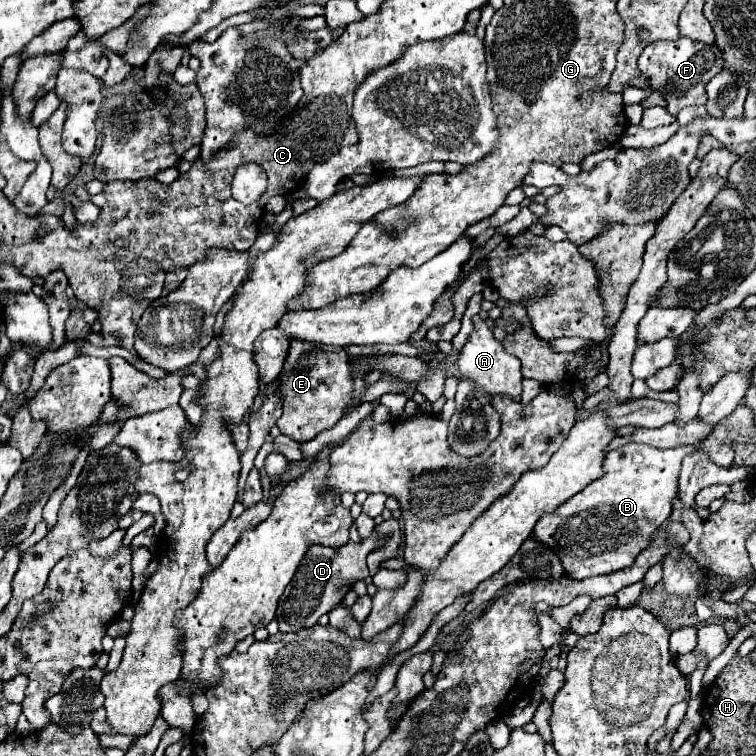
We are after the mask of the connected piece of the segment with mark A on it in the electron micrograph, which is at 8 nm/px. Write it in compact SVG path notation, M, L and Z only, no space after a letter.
M474 315L472 323L474 323L474 331L472 331L468 343L464 345L464 349L458 355L460 373L466 379L470 379L472 383L476 383L488 395L502 395L502 397L512 397L512 399L520 397L524 377L522 377L522 371L520 371L518 357L504 351L502 343L494 339L492 331L488 329L488 325L484 323L484 319L480 315Z

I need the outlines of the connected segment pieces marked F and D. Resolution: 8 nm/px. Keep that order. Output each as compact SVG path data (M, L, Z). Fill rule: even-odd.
M676 39L676 41L658 41L644 49L640 61L640 71L656 83L654 89L664 91L666 109L672 115L678 115L684 107L704 105L706 103L706 83L722 71L722 55L716 45L706 45L692 39Z
M378 529L372 531L370 537L362 539L360 543L348 541L346 545L332 549L324 545L310 545L294 579L282 593L276 609L276 621L280 625L282 633L288 633L288 629L306 629L318 623L318 619L324 613L330 613L334 607L338 607L344 599L344 595L350 591L350 587L358 579L368 577L368 567L366 567L366 557L368 553L384 547L388 535L380 533Z

